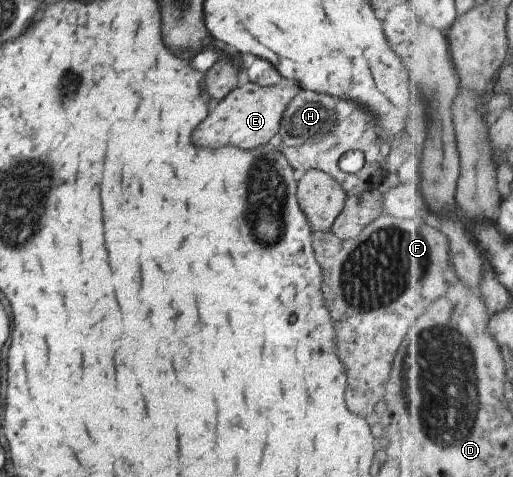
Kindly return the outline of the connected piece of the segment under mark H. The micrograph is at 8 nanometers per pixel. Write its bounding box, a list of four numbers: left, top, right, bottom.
[279,91,336,147]

